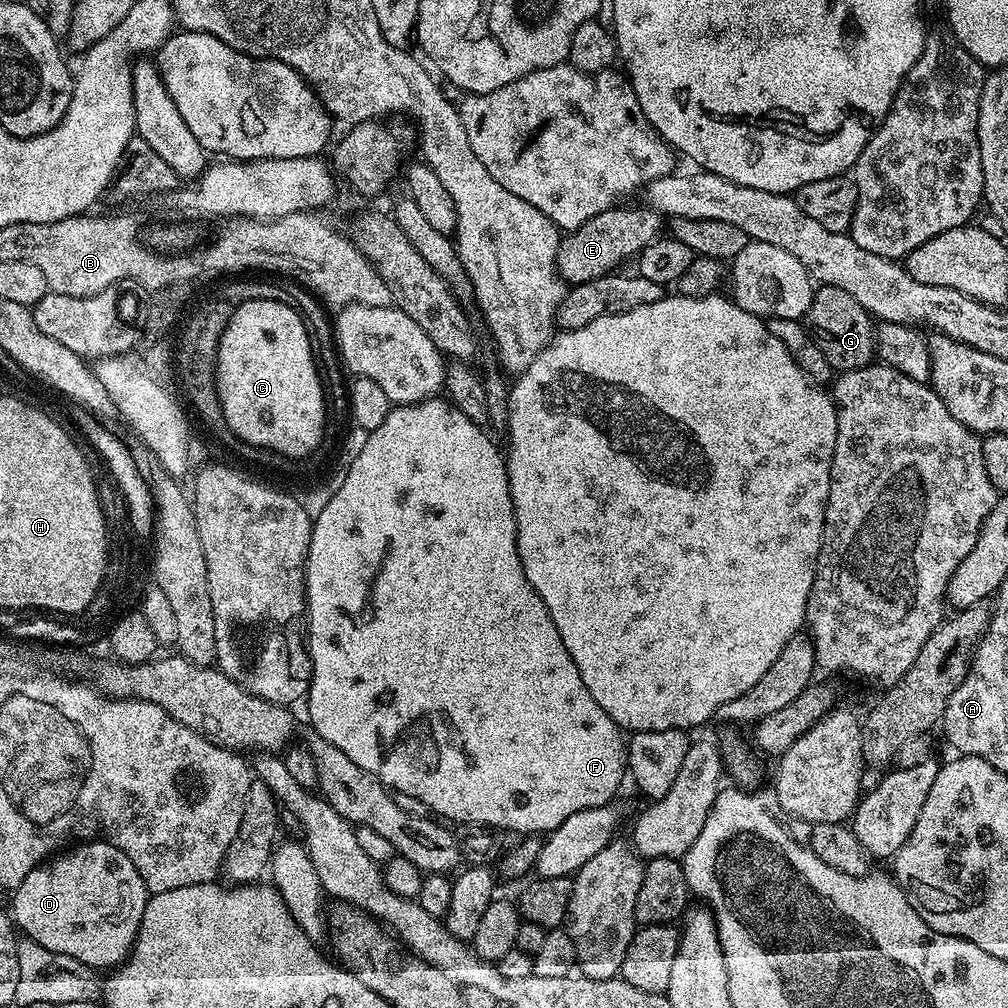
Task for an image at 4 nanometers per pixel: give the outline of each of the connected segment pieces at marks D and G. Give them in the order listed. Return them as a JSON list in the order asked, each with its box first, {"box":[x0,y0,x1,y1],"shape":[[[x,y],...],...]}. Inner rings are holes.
[{"box":[10,839,150,970],"shape":[[[99,839],[80,842],[75,847],[73,852],[53,855],[26,874],[22,886],[11,893],[10,915],[15,927],[27,939],[38,942],[38,946],[78,958],[78,962],[93,970],[112,970],[123,964],[131,953],[150,893],[142,882],[142,874],[134,870],[134,862],[130,862],[130,858],[114,845]]]},{"box":[805,285,877,373],"shape":[[[819,285],[815,289],[814,301],[805,315],[809,331],[815,338],[819,348],[826,355],[833,373],[849,372],[865,368],[877,359],[876,324],[867,310],[846,290],[838,290],[838,286]]]}]

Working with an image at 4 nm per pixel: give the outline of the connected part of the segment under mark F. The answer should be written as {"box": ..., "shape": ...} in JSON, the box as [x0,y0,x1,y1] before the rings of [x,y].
{"box":[304,398,626,834],"shape":[[[444,398],[392,406],[382,424],[369,431],[366,447],[348,467],[346,482],[342,482],[338,494],[313,519],[308,561],[304,564],[306,643],[308,657],[312,659],[312,680],[306,697],[308,720],[312,723],[311,731],[338,746],[350,762],[358,762],[362,770],[379,778],[385,788],[418,798],[429,813],[453,825],[547,834],[562,826],[570,814],[578,814],[578,810],[613,803],[612,795],[619,790],[624,776],[626,780],[626,740],[610,714],[586,690],[570,650],[562,646],[562,634],[558,634],[554,618],[550,618],[542,598],[526,578],[516,545],[506,456],[501,445],[499,448],[484,430]]]}

